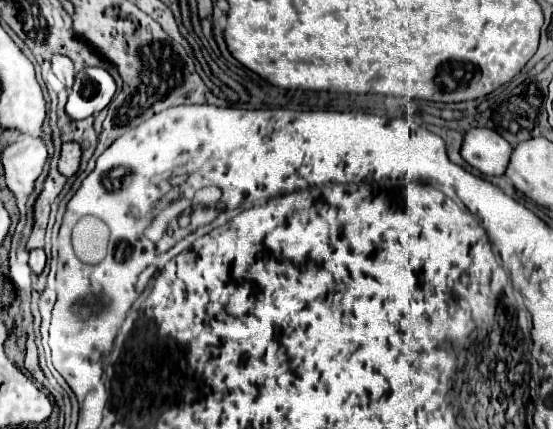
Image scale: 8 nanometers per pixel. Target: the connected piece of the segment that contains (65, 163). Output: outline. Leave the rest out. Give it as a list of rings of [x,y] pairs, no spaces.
[[[76,142],[62,144],[62,152],[60,152],[60,160],[58,160],[58,172],[66,178],[74,176],[78,166],[80,166],[80,156],[82,156],[80,144],[76,144]]]

